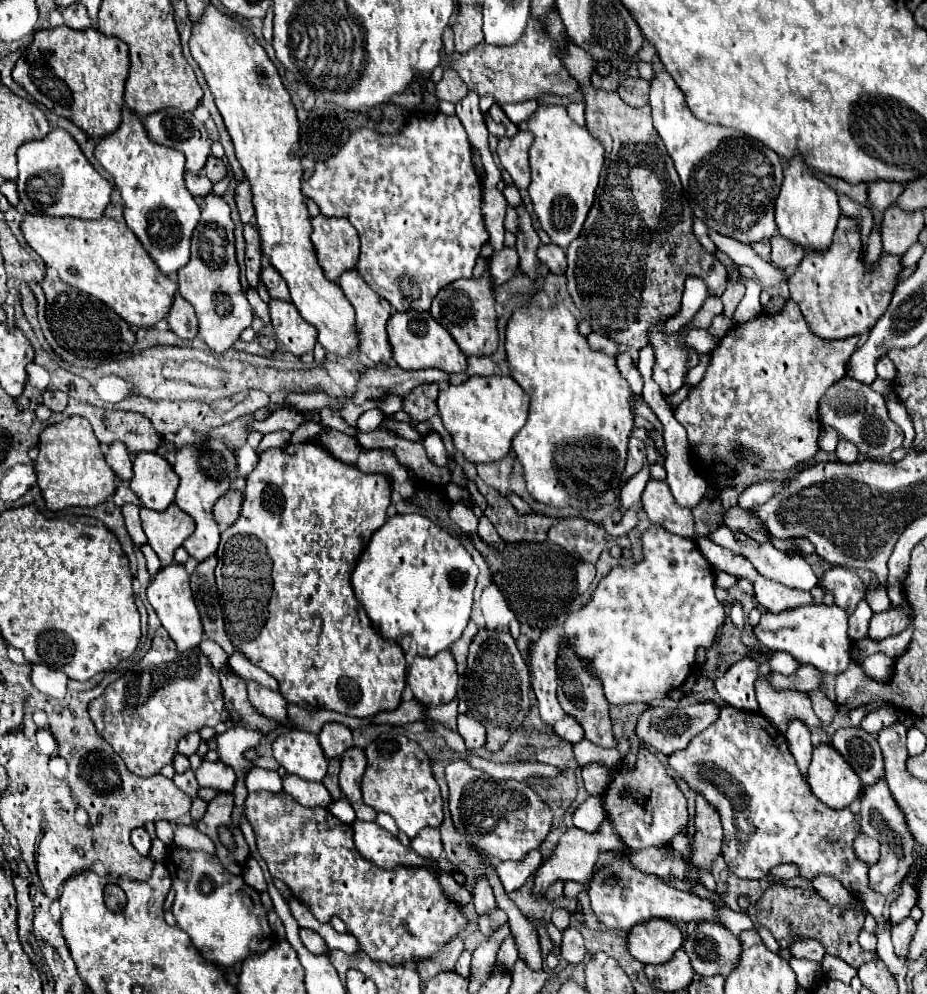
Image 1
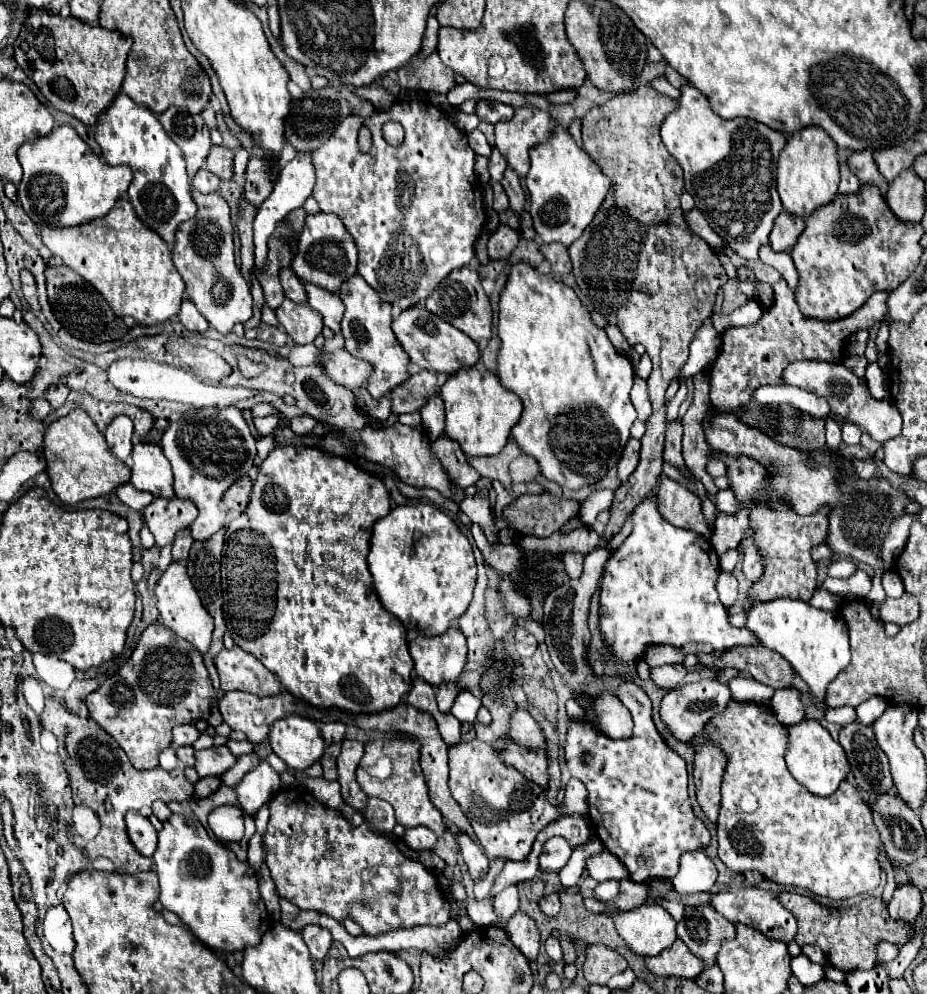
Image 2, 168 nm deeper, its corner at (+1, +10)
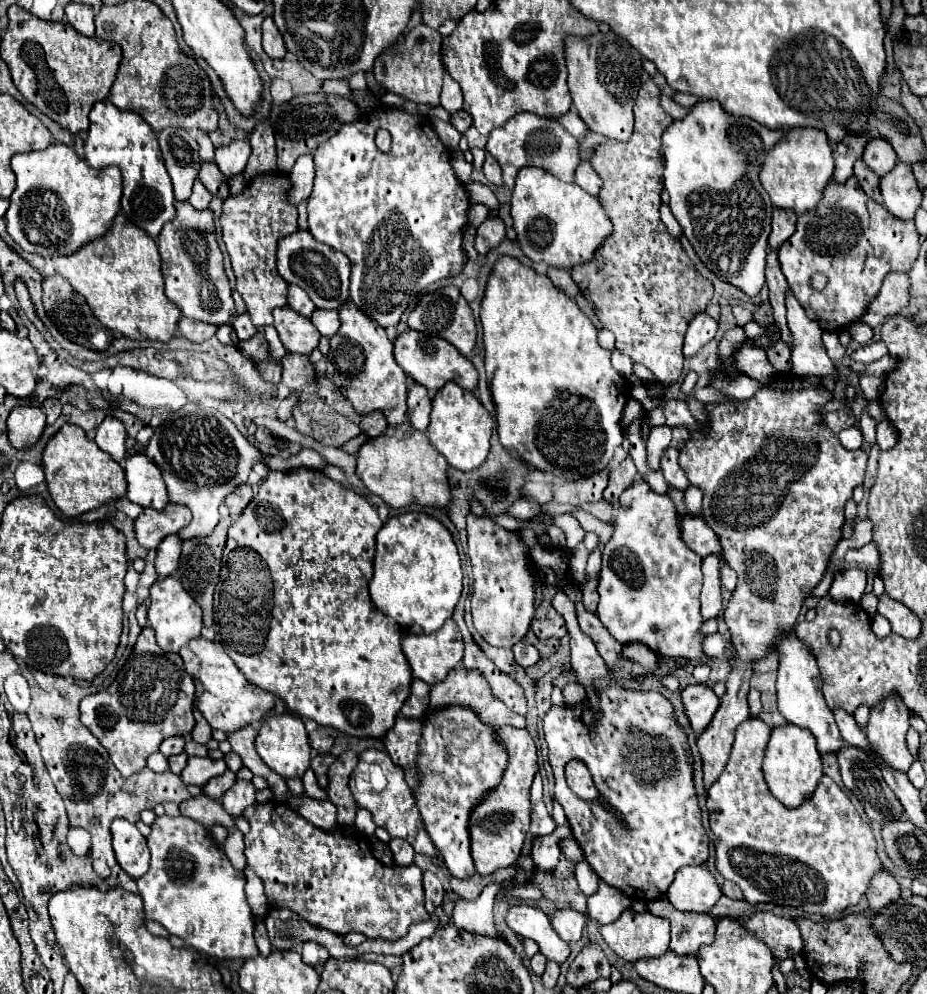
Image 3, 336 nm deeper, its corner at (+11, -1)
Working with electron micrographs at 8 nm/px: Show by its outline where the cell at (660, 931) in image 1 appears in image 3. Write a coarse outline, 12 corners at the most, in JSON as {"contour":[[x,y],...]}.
{"contour":[[627,909],[599,933],[629,963],[669,951],[667,919]]}

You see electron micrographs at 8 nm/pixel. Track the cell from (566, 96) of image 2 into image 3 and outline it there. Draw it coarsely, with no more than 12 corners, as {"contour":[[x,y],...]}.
{"contour":[[467,111],[451,115],[451,125],[465,131],[473,125]]}

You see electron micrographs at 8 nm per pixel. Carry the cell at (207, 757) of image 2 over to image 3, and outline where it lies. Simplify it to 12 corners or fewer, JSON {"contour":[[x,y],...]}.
{"contour":[[189,757],[181,773],[185,785],[203,787],[225,773],[223,759]]}

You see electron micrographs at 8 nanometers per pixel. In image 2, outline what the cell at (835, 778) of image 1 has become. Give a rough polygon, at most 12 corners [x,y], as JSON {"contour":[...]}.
{"contour":[[817,720],[789,726],[787,768],[815,796],[847,778],[839,742]]}

